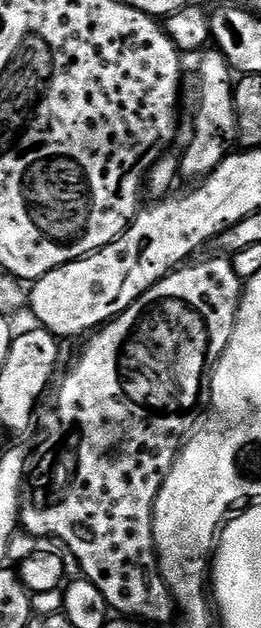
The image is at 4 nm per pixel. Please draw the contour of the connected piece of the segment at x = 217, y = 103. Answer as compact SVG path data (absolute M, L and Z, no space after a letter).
M208 49L199 56L200 59L200 105L196 109L196 124L192 127L192 136L184 147L184 156L178 159L178 171L191 181L199 181L207 177L230 154L231 143L237 142L236 138L236 92L234 90L234 72L232 66L226 61L222 52Z

